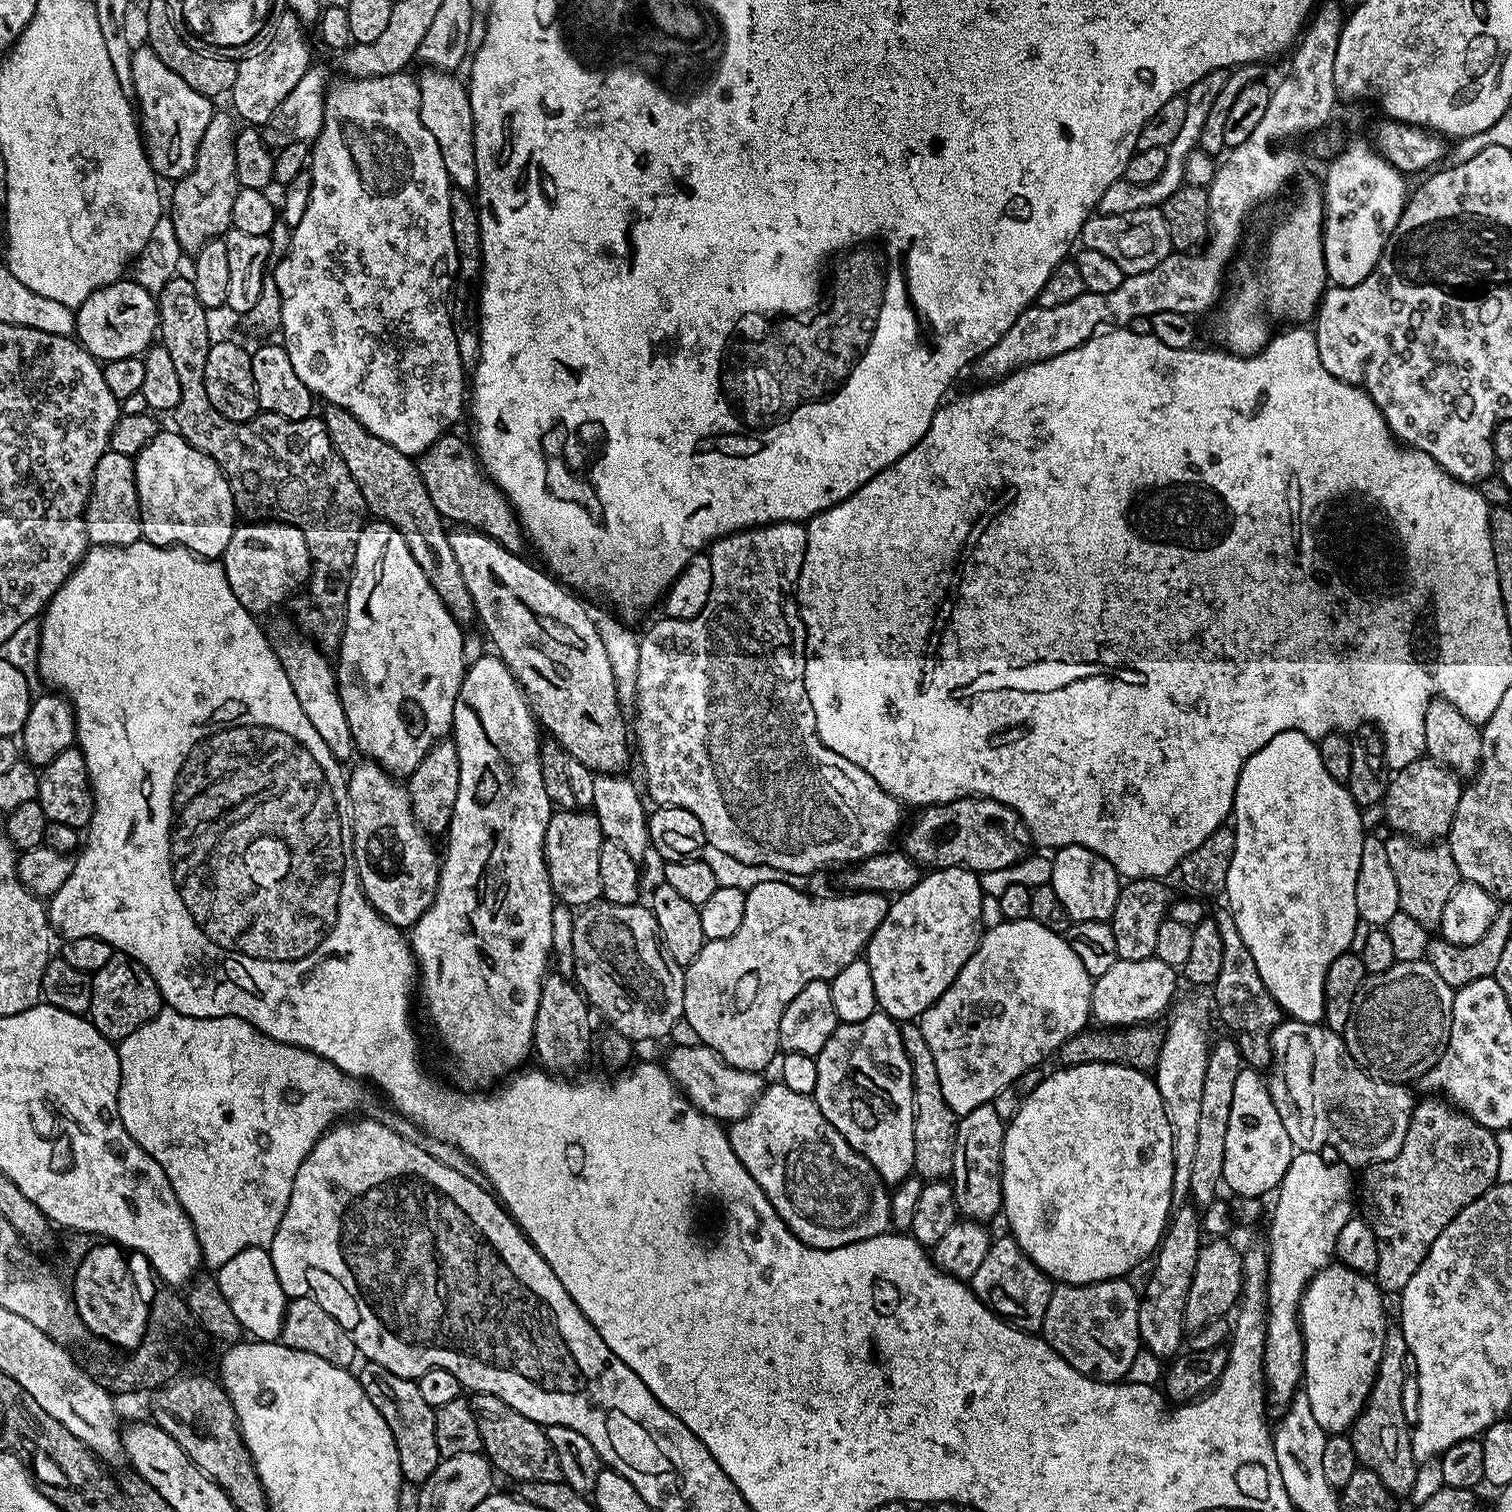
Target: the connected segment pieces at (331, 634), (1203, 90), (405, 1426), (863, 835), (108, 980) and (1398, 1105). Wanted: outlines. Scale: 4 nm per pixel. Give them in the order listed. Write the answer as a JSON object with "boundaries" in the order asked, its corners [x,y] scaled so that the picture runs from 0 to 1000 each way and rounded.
{"boundaries":[[[[124,182],[114,183],[103,196],[104,225],[110,234],[112,234],[113,238],[115,239],[118,245],[118,253],[120,255],[118,269],[115,271],[116,285],[118,286],[120,290],[123,290],[126,295],[142,303],[152,321],[157,339],[162,345],[185,344],[187,347],[194,347],[197,348],[197,351],[200,351],[202,361],[205,364],[206,380],[204,382],[200,390],[192,395],[193,407],[199,415],[196,416],[203,423],[215,432],[222,432],[228,421],[228,404],[230,400],[233,375],[237,364],[238,351],[242,346],[239,324],[237,324],[237,319],[234,319],[231,311],[229,311],[229,306],[226,306],[224,298],[218,292],[218,287],[214,277],[206,274],[202,278],[192,278],[181,272],[173,272],[169,278],[157,279],[142,271],[142,266],[139,266],[139,263],[136,261],[135,252],[135,237],[136,234],[139,234],[141,229],[136,220],[136,206],[137,204],[134,202],[134,200],[131,200],[131,194]]],[[[806,45],[795,52],[792,52],[792,54],[790,54],[784,59],[782,62],[784,67],[784,81],[782,83],[779,91],[776,91],[776,94],[772,97],[771,112],[769,112],[769,115],[766,115],[766,118],[763,118],[763,120],[760,122],[750,124],[747,119],[743,118],[737,120],[737,123],[733,123],[731,125],[731,128],[729,128],[726,138],[727,142],[747,142],[747,139],[767,138],[771,134],[771,131],[774,131],[774,128],[776,128],[776,126],[782,124],[783,122],[783,105],[786,104],[787,99],[790,99],[793,96],[795,83],[798,81],[798,77],[800,76],[800,73],[803,71],[803,67],[806,65],[808,57],[811,57],[812,52],[813,48],[810,46]]],[[[245,901],[237,903],[237,912],[239,919],[242,919],[242,925],[247,927],[250,935],[255,938],[255,943],[258,943],[258,948],[261,948],[261,956],[263,956],[263,970],[265,977],[273,983],[277,983],[287,975],[292,964],[290,962],[290,954],[287,954],[287,938],[288,932],[285,931],[276,919],[274,913],[269,913],[265,910],[258,909],[255,903],[250,903]]],[[[525,344],[517,345],[517,347],[504,347],[501,349],[493,349],[491,352],[484,352],[483,354],[473,358],[468,366],[470,369],[470,374],[471,375],[471,387],[470,388],[470,396],[467,398],[467,401],[464,401],[463,405],[458,410],[442,410],[441,409],[437,409],[437,411],[427,421],[424,420],[423,421],[422,454],[421,454],[421,464],[419,466],[419,470],[421,470],[419,488],[420,490],[421,488],[423,493],[423,503],[426,505],[426,516],[429,518],[429,525],[431,526],[432,530],[431,531],[434,533],[456,536],[456,538],[459,538],[459,541],[462,541],[462,544],[464,544],[464,549],[466,550],[466,555],[468,560],[478,562],[478,565],[483,565],[483,567],[488,567],[488,570],[503,571],[504,573],[509,573],[512,575],[517,575],[522,580],[534,579],[536,577],[540,577],[542,574],[546,573],[547,571],[563,573],[569,569],[572,569],[578,565],[585,563],[589,559],[587,558],[589,557],[590,552],[592,552],[593,547],[595,545],[595,534],[597,535],[596,530],[593,529],[592,526],[589,526],[586,522],[583,522],[583,520],[581,520],[581,517],[578,517],[578,515],[575,515],[575,512],[573,512],[573,509],[570,509],[570,507],[565,507],[565,504],[560,504],[560,501],[557,501],[557,499],[552,499],[552,496],[547,495],[541,485],[541,480],[538,475],[538,467],[536,467],[536,462],[533,459],[533,451],[532,450],[532,412],[529,408],[529,403],[525,394],[525,387],[526,383],[529,382],[530,372],[532,371],[532,364],[534,360],[534,349],[531,346]]],[[[75,631],[67,642],[60,644],[61,666],[60,677],[68,687],[72,689],[83,688],[98,675],[103,673],[107,668],[106,655],[103,647],[89,634]]],[[[854,673],[847,674],[841,682],[841,700],[837,709],[837,716],[843,734],[853,750],[855,760],[860,762],[875,763],[876,759],[882,759],[886,767],[892,771],[904,771],[913,767],[919,767],[927,761],[927,753],[933,745],[935,732],[933,719],[921,717],[918,714],[910,714],[899,706],[893,697],[888,685],[880,681],[875,677],[864,677]]]]}

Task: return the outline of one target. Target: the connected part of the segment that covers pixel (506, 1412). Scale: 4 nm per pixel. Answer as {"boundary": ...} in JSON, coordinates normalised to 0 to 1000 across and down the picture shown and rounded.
{"boundary":[[[316,921],[312,924],[313,938],[316,938],[316,946],[319,948],[320,962],[325,967],[329,974],[334,974],[339,980],[369,980],[370,970],[369,962],[364,956],[362,946],[354,942],[348,935],[343,935],[340,930],[335,930],[332,925],[323,921]]]}

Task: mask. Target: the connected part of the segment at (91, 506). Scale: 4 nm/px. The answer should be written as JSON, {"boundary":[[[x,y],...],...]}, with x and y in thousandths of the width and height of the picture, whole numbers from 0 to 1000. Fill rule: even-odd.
{"boundary":[[[72,298],[67,300],[67,303],[65,303],[65,308],[61,317],[61,325],[56,338],[56,345],[58,358],[61,361],[83,361],[93,356],[93,333],[88,302]]]}

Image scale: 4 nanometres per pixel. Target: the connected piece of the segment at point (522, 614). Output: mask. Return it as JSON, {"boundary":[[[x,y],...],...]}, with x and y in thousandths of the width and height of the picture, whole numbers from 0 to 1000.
{"boundary":[[[309,348],[300,349],[296,355],[303,377],[306,377],[306,383],[308,384],[308,390],[311,390],[317,412],[320,412],[319,417],[325,428],[325,426],[328,428],[326,429],[327,433],[333,437],[347,457],[347,462],[356,481],[364,489],[368,489],[378,502],[385,504],[392,511],[412,511],[415,505],[417,481],[413,479],[413,474],[410,472],[411,466],[407,458],[406,444],[403,435],[401,435],[401,427],[398,427],[392,405],[389,405],[381,395],[383,394],[374,388],[368,382],[359,375],[354,376],[351,371],[346,370],[347,368],[345,366],[335,364],[335,361],[327,356]]]}

